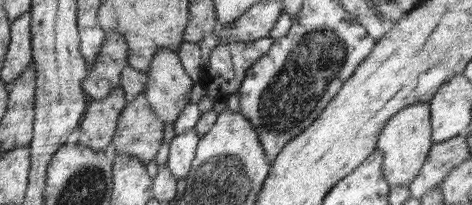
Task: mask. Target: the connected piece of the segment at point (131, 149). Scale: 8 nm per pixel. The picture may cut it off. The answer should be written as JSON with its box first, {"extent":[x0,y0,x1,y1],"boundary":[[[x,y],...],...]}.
{"extent":[112,93,164,165],"boundary":[[[140,93],[121,110],[112,137],[117,154],[135,156],[147,165],[155,158],[163,142],[164,124],[157,119],[146,95]]]}

